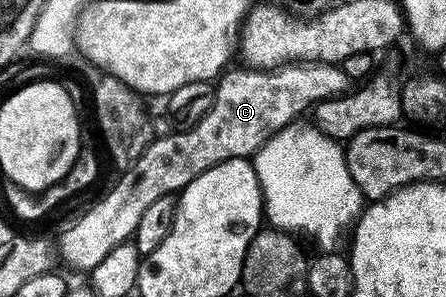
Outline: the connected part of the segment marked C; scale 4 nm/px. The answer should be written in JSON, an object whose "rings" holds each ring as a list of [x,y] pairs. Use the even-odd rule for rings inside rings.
{"rings":[[[307,64],[307,65],[286,65],[282,68],[267,71],[264,69],[233,69],[223,72],[217,80],[213,90],[213,99],[210,110],[187,129],[173,130],[171,135],[161,139],[153,138],[149,147],[144,150],[142,157],[133,167],[127,168],[124,175],[108,192],[104,199],[100,199],[73,227],[68,227],[58,239],[58,255],[72,267],[84,273],[91,272],[93,267],[110,253],[119,243],[129,242],[135,236],[138,229],[138,221],[142,221],[142,213],[158,201],[158,197],[167,195],[175,196],[183,191],[194,177],[206,173],[206,169],[214,164],[224,163],[230,159],[242,159],[253,156],[266,140],[289,126],[306,107],[311,108],[319,102],[325,102],[347,94],[352,87],[352,80],[347,77],[344,69],[335,64]]]}

